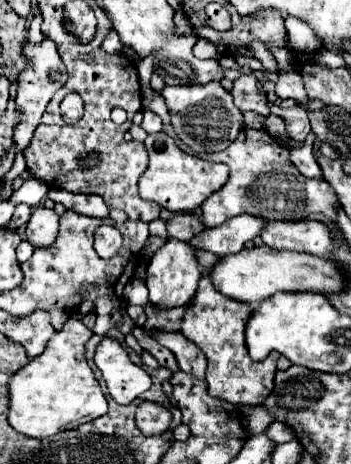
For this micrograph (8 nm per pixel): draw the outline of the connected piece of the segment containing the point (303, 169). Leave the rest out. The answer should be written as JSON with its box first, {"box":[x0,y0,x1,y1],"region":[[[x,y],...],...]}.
{"box":[291,136,321,178],"region":[[[309,136],[309,140],[305,140],[305,144],[301,148],[293,148],[291,150],[291,164],[295,164],[299,174],[305,178],[321,178],[321,168],[315,162],[311,146],[313,146],[313,136]]]}

